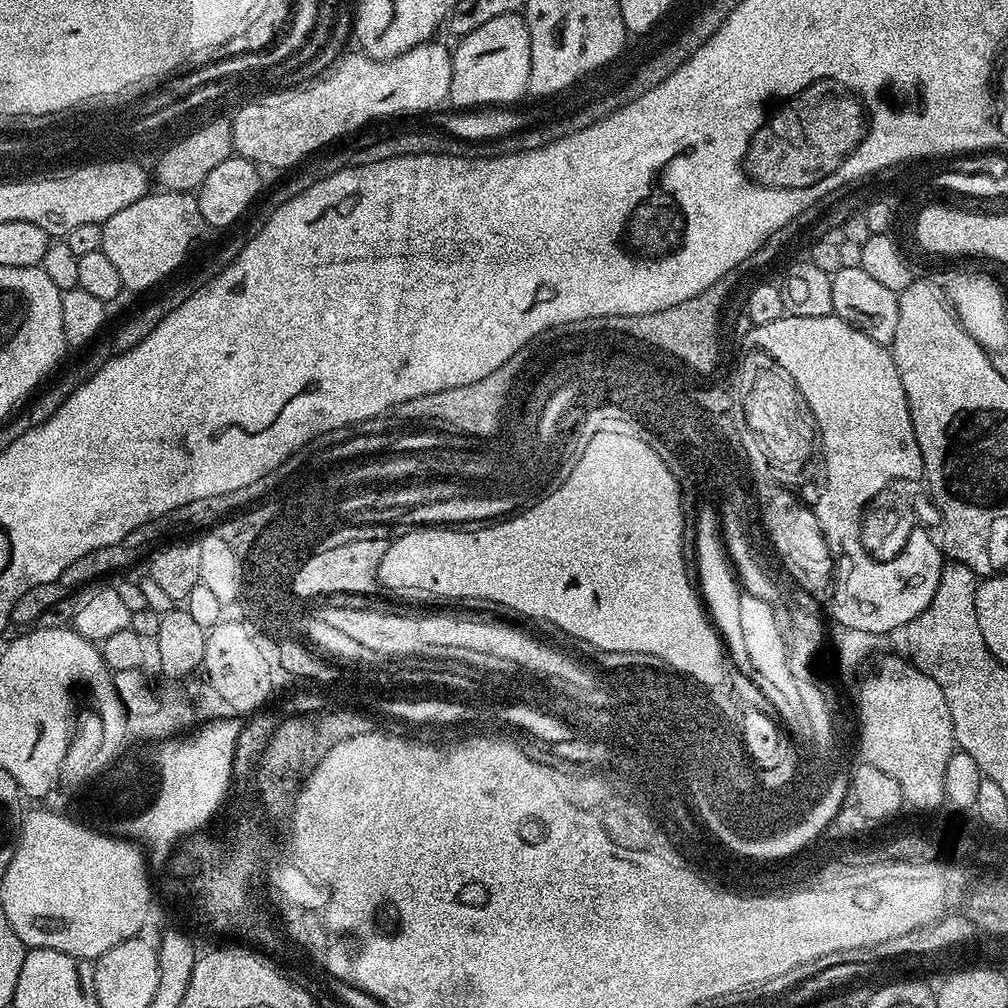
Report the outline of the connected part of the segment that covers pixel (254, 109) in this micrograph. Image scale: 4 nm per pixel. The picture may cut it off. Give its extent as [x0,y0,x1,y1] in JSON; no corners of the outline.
[232,43,452,169]

